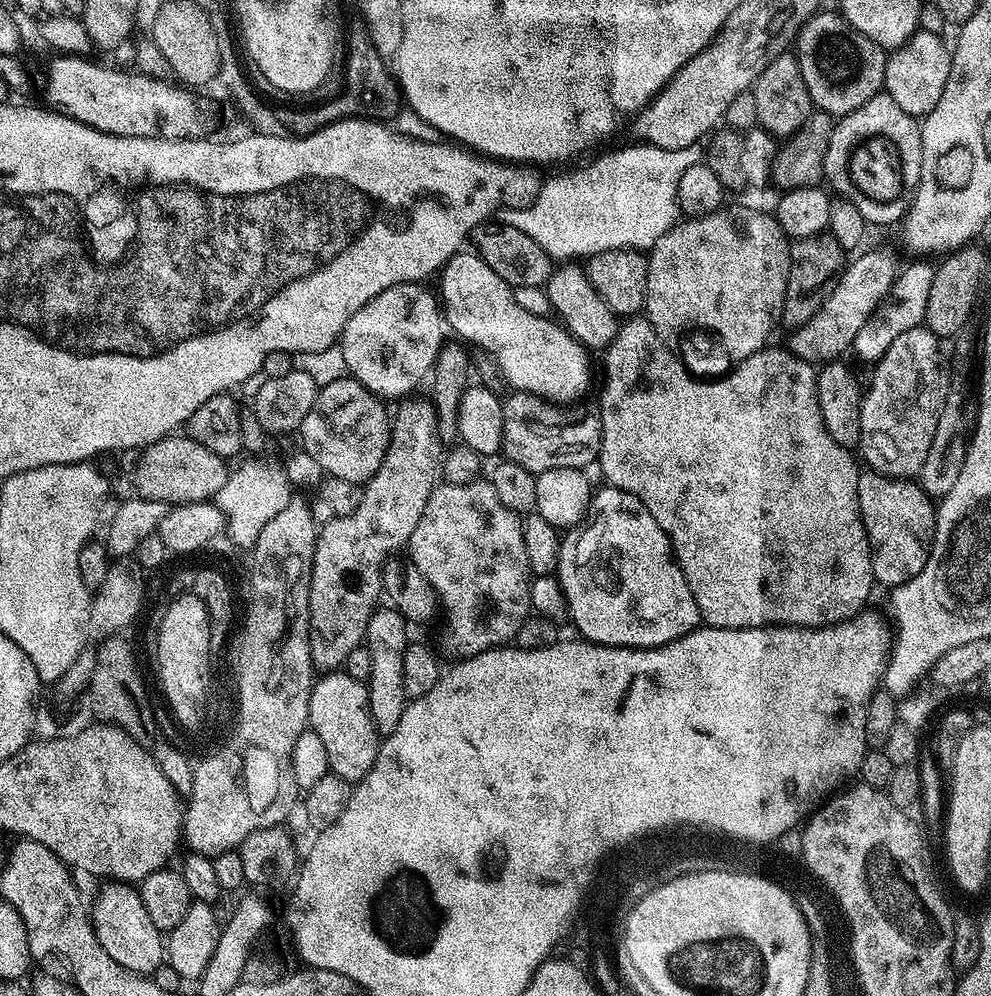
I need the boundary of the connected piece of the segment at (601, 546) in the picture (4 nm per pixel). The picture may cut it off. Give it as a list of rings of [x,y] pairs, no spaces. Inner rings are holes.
[[[604,486],[604,489],[597,491],[592,497],[588,506],[586,519],[575,530],[569,531],[560,542],[560,561],[556,567],[555,575],[558,577],[564,597],[568,602],[568,617],[570,624],[577,628],[579,635],[587,640],[589,644],[609,644],[619,648],[657,648],[668,644],[671,640],[682,638],[686,633],[692,632],[695,628],[701,627],[700,611],[698,602],[694,602],[694,594],[690,594],[690,586],[686,586],[686,578],[682,574],[680,564],[676,561],[676,555],[672,552],[672,543],[668,540],[667,534],[654,522],[650,510],[634,498],[634,494],[626,494],[626,490],[618,490],[611,486]]]

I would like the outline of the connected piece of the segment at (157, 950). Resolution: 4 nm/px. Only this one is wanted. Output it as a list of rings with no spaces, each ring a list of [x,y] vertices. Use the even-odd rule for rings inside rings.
[[[108,882],[105,888],[96,896],[96,901],[91,901],[90,915],[92,917],[92,929],[98,938],[98,942],[102,942],[102,950],[106,950],[106,954],[110,954],[110,958],[114,958],[114,962],[118,962],[118,966],[126,966],[126,970],[134,970],[141,974],[155,973],[156,969],[166,960],[166,944],[160,933],[154,926],[154,922],[150,922],[150,914],[146,914],[146,906],[142,906],[142,898],[139,891],[131,883],[128,882]]]

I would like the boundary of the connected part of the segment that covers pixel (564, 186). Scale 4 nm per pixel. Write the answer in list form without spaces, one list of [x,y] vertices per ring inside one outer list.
[[[643,142],[637,148],[624,148],[621,152],[608,152],[597,160],[589,162],[585,168],[576,168],[573,172],[564,172],[561,176],[552,176],[543,181],[538,190],[538,198],[525,208],[503,208],[498,213],[501,224],[514,226],[522,234],[534,238],[542,250],[556,262],[572,262],[581,256],[587,258],[605,252],[611,248],[634,248],[651,250],[678,223],[681,215],[678,198],[678,182],[690,166],[701,163],[702,148],[700,144],[691,144],[682,150],[655,148],[653,144]]]

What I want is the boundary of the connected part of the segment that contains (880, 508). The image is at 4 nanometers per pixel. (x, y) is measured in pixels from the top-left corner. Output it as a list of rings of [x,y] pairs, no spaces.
[[[864,470],[858,478],[858,506],[872,551],[873,581],[885,584],[888,590],[908,584],[924,569],[932,549],[937,509],[933,497],[926,495],[915,479]]]

